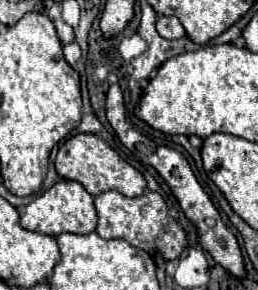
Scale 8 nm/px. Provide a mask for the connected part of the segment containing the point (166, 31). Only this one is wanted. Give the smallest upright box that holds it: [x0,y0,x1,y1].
[156,16,186,40]

